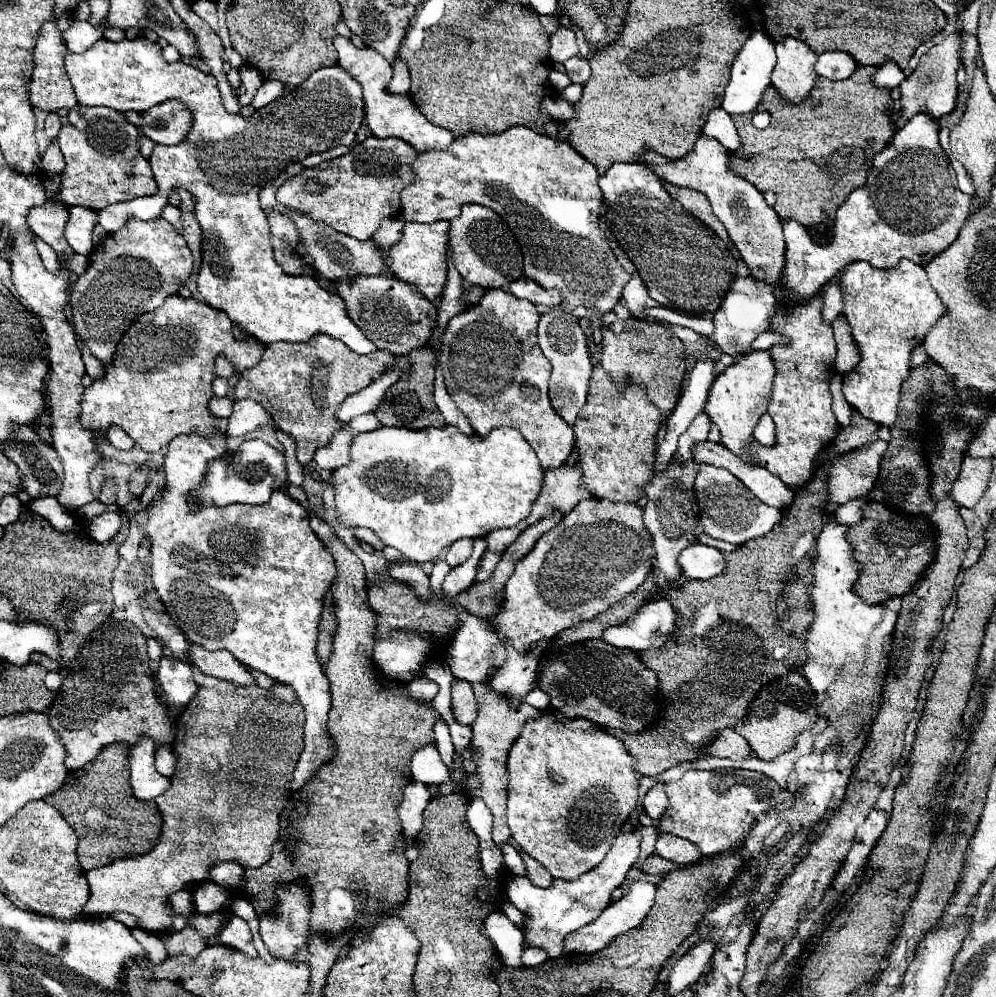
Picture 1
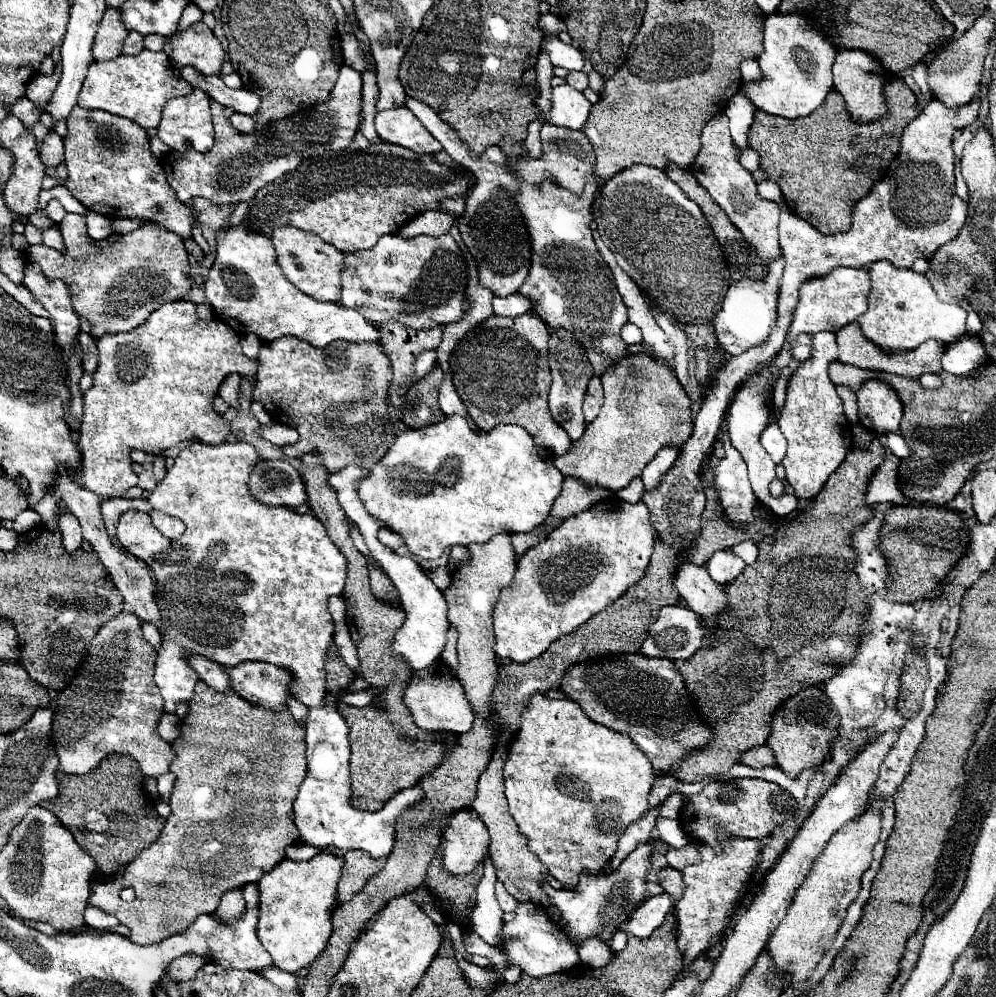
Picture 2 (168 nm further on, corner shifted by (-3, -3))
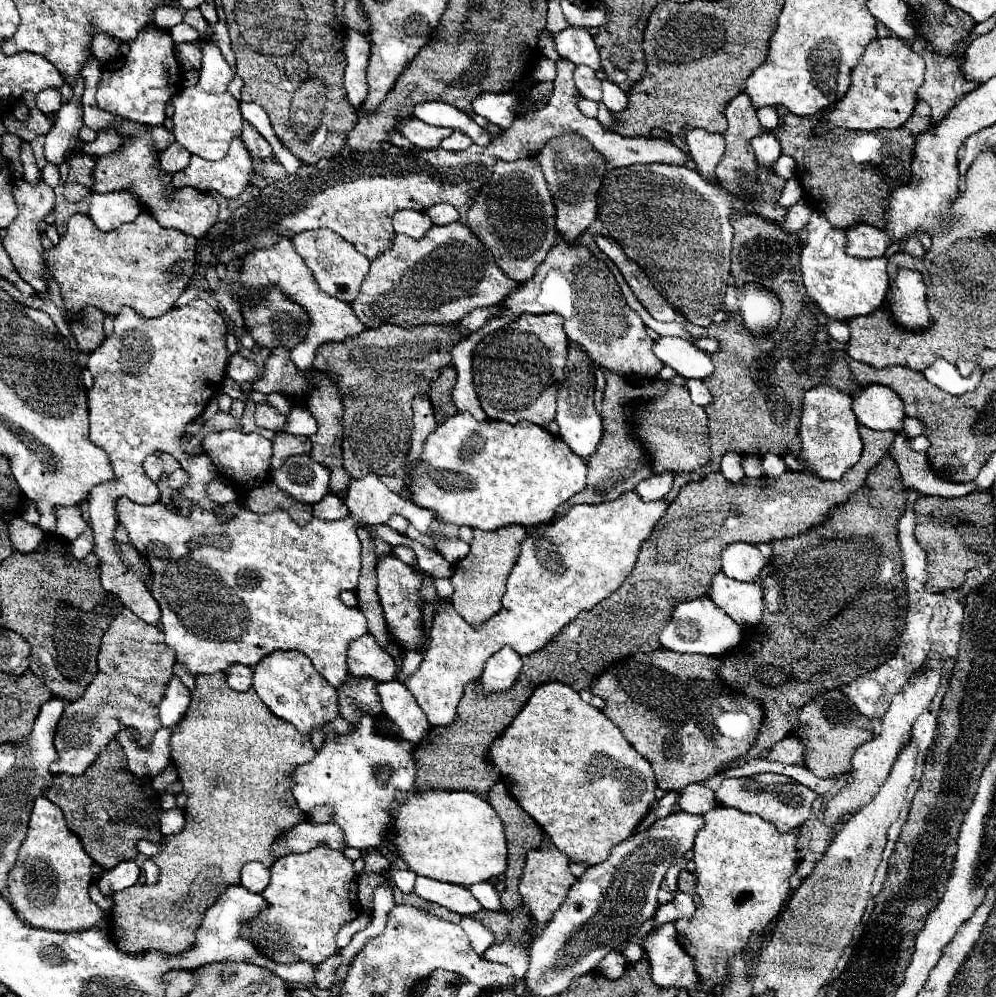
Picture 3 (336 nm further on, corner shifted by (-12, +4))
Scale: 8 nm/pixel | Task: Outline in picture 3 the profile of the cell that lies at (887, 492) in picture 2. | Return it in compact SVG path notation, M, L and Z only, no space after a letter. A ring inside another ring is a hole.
M897 433L895 441L889 447L889 455L897 461L901 471L901 483L905 489L917 491L919 495L939 495L939 497L963 497L975 489L975 483L947 483L939 479L929 463L925 453L909 449L905 435Z

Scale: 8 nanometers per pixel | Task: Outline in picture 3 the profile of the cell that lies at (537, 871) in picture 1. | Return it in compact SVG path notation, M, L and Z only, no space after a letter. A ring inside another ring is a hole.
M625 943L625 945L619 949L619 953L621 953L629 963L635 963L635 961L639 961L639 959L645 955L643 947L639 947L637 943Z

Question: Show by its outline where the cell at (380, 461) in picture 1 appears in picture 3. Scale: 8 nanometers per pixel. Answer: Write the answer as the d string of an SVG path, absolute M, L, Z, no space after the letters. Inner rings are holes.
M457 413L453 417L449 417L445 423L441 423L423 443L423 457L411 467L411 471L407 473L409 475L409 485L407 485L407 491L409 491L409 501L413 501L415 505L419 507L425 507L425 509L431 509L435 511L435 519L437 523L441 525L455 525L455 527L471 527L471 529L481 529L481 531L497 531L501 527L509 527L509 525L523 525L523 527L533 527L533 525L539 525L539 523L549 523L553 517L555 517L555 509L567 501L569 497L573 497L575 493L583 491L585 487L585 475L587 475L587 465L585 465L585 459L581 459L579 455L575 455L567 443L563 443L563 439L559 439L559 435L551 435L549 431L545 431L543 427L535 425L535 423L529 423L529 421L521 421L521 423L505 423L505 421L491 421L491 419L485 419L485 421L477 421L475 417L471 417L469 413Z

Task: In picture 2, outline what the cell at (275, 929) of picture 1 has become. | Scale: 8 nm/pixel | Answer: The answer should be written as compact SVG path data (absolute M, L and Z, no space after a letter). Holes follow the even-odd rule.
M322 852L308 862L282 860L274 870L260 878L260 918L256 934L280 970L302 972L328 946L332 934L330 918L338 908L336 886L342 866L344 858Z

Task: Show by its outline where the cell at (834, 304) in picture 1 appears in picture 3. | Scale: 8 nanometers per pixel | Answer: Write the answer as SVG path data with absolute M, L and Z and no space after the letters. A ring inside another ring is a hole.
M817 211L805 227L805 245L801 251L801 273L807 295L817 303L827 319L849 321L851 317L875 313L887 291L887 259L857 259L845 253L845 229L831 229L827 219Z

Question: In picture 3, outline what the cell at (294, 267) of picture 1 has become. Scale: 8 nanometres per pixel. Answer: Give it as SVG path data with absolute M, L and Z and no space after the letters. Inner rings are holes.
M315 229L315 231L301 231L291 237L291 243L295 251L303 257L307 267L313 271L315 281L321 291L329 293L335 299L341 299L345 303L351 303L361 287L361 281L365 279L369 271L369 259L361 255L351 243L347 243L343 237L339 237L331 229Z

